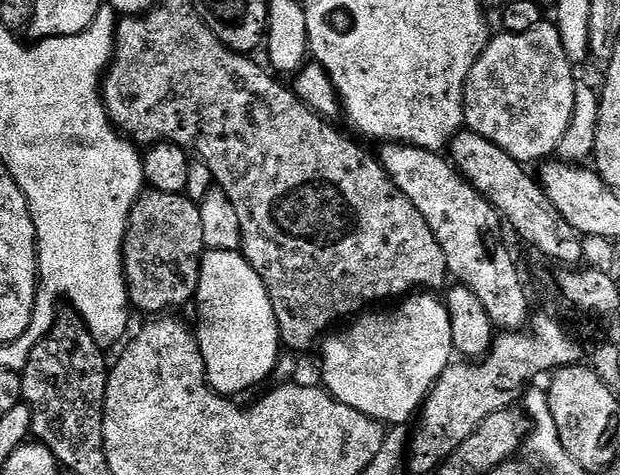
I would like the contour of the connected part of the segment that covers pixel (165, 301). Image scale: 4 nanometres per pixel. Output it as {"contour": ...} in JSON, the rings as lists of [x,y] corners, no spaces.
{"contour":[[[148,187],[134,203],[124,236],[124,282],[128,285],[128,300],[133,310],[141,309],[148,315],[164,315],[176,311],[179,305],[193,300],[200,282],[200,268],[206,246],[202,239],[202,215],[197,202],[184,193],[160,193]]]}

